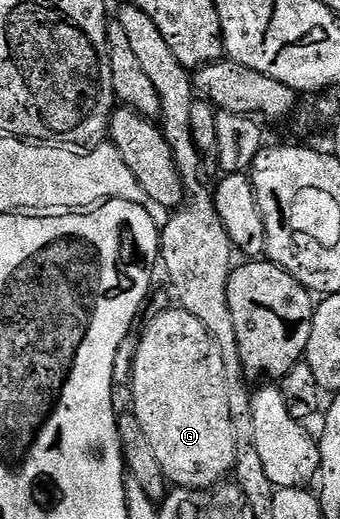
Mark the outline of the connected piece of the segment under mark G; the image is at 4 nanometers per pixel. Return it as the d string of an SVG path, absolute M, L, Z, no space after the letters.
M172 306L166 312L161 312L145 328L145 333L140 333L137 342L137 353L133 359L133 375L131 389L133 388L133 408L131 414L143 426L143 434L147 434L147 442L151 442L151 451L155 458L159 458L159 466L163 466L163 474L170 485L179 488L211 488L220 484L232 473L235 466L235 430L231 430L231 410L227 407L227 382L223 378L223 358L211 342L211 334L207 334L203 322L195 318L195 314L187 314L180 306Z

